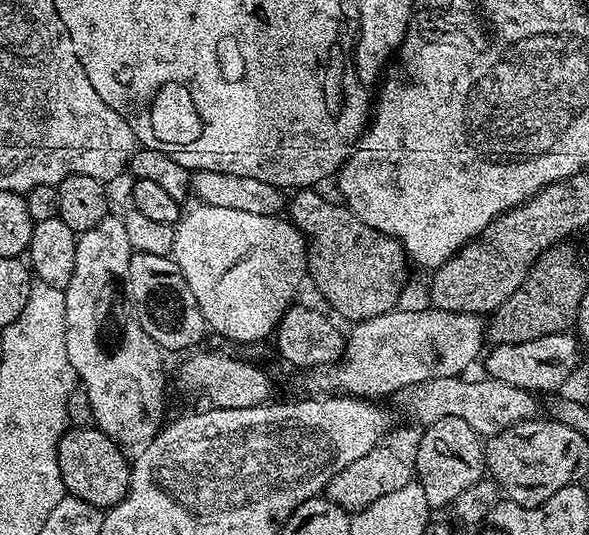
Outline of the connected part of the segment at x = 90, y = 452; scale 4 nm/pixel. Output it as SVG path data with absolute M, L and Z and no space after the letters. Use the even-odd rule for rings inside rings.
M69 426L56 449L58 473L62 473L67 494L101 509L112 507L126 497L132 476L129 456L124 456L125 452L99 427Z

